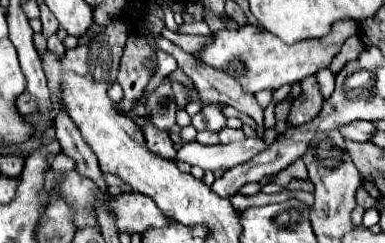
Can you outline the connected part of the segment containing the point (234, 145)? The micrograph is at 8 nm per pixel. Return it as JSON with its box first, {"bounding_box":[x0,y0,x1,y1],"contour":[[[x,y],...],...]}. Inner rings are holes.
{"bounding_box":[177,138,267,172],"contour":[[[245,138],[243,142],[231,142],[221,146],[203,146],[193,142],[185,144],[177,152],[177,162],[187,162],[191,166],[215,172],[219,168],[233,168],[237,164],[243,164],[265,148],[267,144],[261,138]]]}

